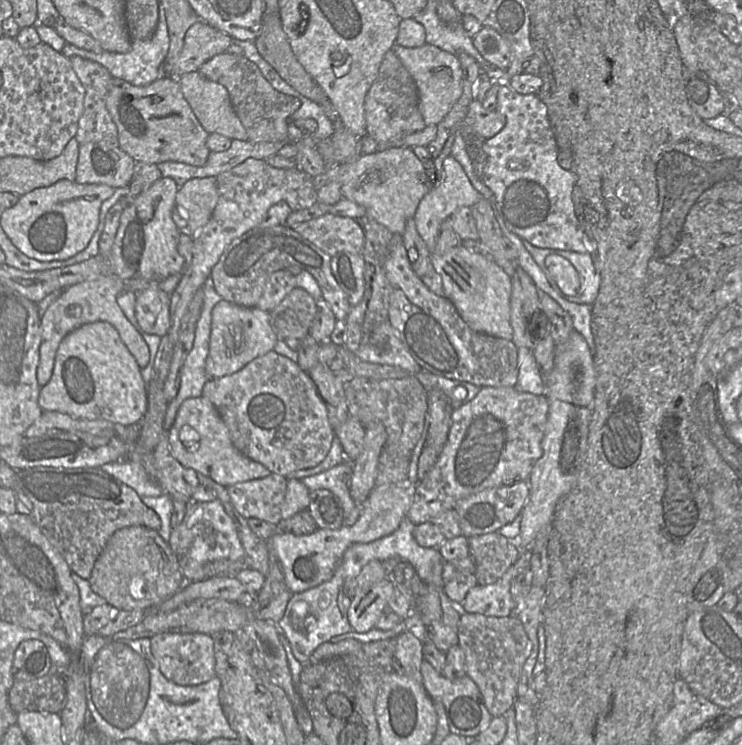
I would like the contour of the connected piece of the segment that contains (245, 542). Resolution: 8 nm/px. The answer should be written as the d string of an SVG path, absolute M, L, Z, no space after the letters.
M198 473L198 479L202 485L209 486L215 491L217 499L221 501L226 513L233 520L245 551L247 566L266 576L269 572L269 553L266 540L254 534L247 524L247 519L236 510L227 487L201 473Z

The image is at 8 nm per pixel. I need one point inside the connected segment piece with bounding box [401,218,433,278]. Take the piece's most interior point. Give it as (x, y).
(419, 255)

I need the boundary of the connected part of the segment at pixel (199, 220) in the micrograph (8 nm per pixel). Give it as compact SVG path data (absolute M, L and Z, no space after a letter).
M216 177L193 178L185 182L177 191L176 203L186 210L188 225L179 230L194 238L210 220L217 201Z

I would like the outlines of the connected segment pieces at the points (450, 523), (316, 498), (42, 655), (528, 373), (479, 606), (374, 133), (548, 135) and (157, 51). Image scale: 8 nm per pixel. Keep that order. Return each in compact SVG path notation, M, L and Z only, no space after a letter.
M448 510L417 524L413 534L421 546L438 548L445 540L460 536L462 532L457 513Z
M327 489L309 491L310 503L307 510L318 529L338 529L343 524L344 513L339 498Z
M38 639L25 640L14 652L13 679L36 679L54 672L44 643Z
M518 349L518 367L518 379L514 387L521 392L544 395L545 377L539 369L532 349Z
M530 548L523 549L517 561L497 581L471 588L461 602L466 612L497 617L513 614L511 583L519 574L529 570L531 556Z
M393 51L385 54L377 75L365 98L366 135L377 141L379 145L399 140L404 136L423 130L427 125L419 110L419 97L416 84Z
M499 83L496 110L505 116L506 124L499 133L486 139L484 151L487 162L482 171L482 180L493 193L492 202L496 213L503 219L508 230L535 247L593 255L596 244L580 225L572 201L577 175L561 168L557 162L559 148L550 126L546 105L536 94L520 94L507 83Z
M159 5L159 22L153 37L146 40L132 40L131 50L127 53L104 51L97 54L69 43L65 44L61 52L66 57L79 56L95 61L105 67L114 78L122 79L134 86L146 86L162 76L162 66L167 56L169 45L170 38L165 11Z

